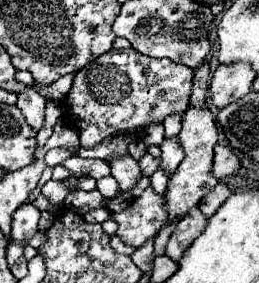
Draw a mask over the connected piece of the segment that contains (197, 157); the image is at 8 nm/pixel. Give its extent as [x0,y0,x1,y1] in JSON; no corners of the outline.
[163,107,217,223]

